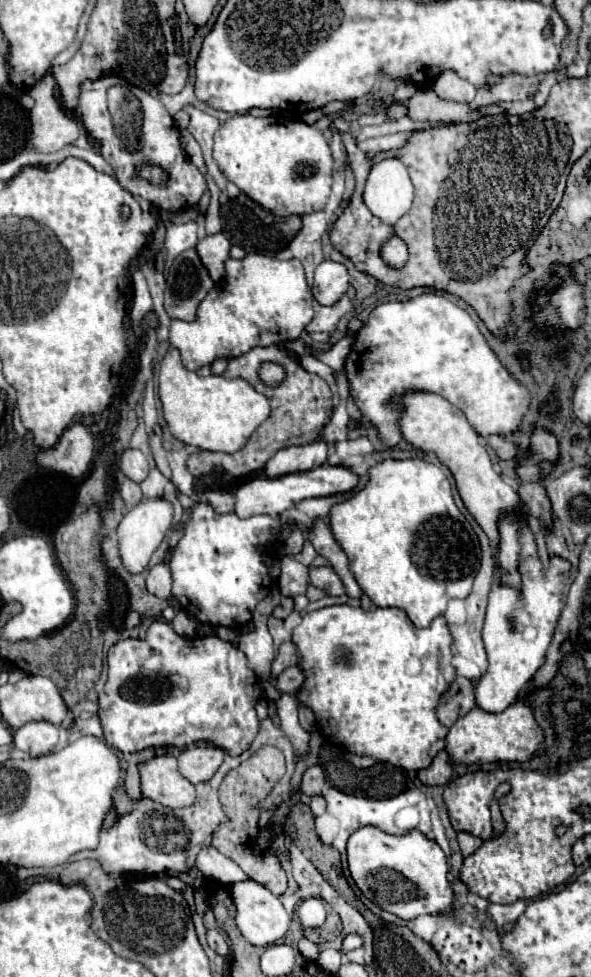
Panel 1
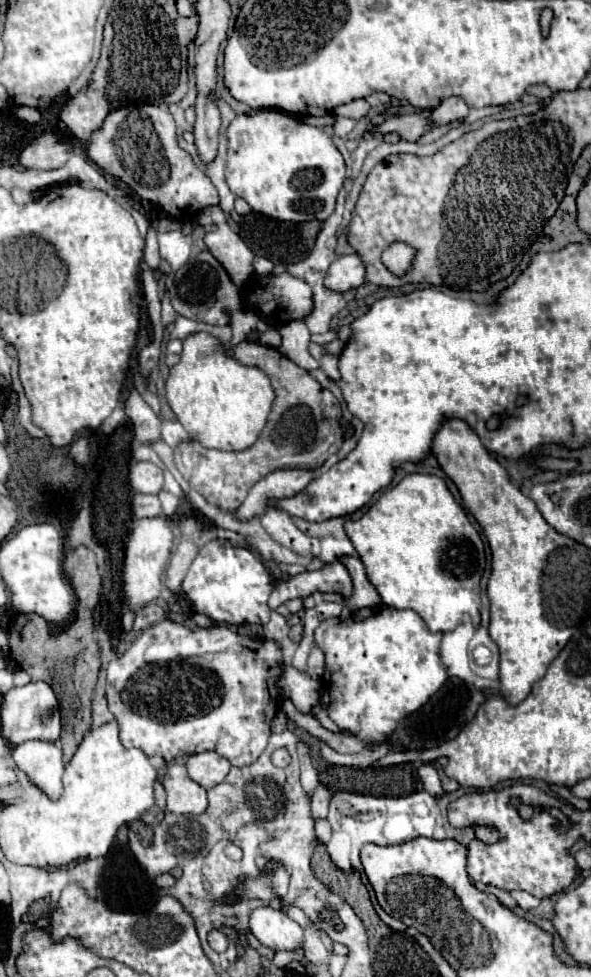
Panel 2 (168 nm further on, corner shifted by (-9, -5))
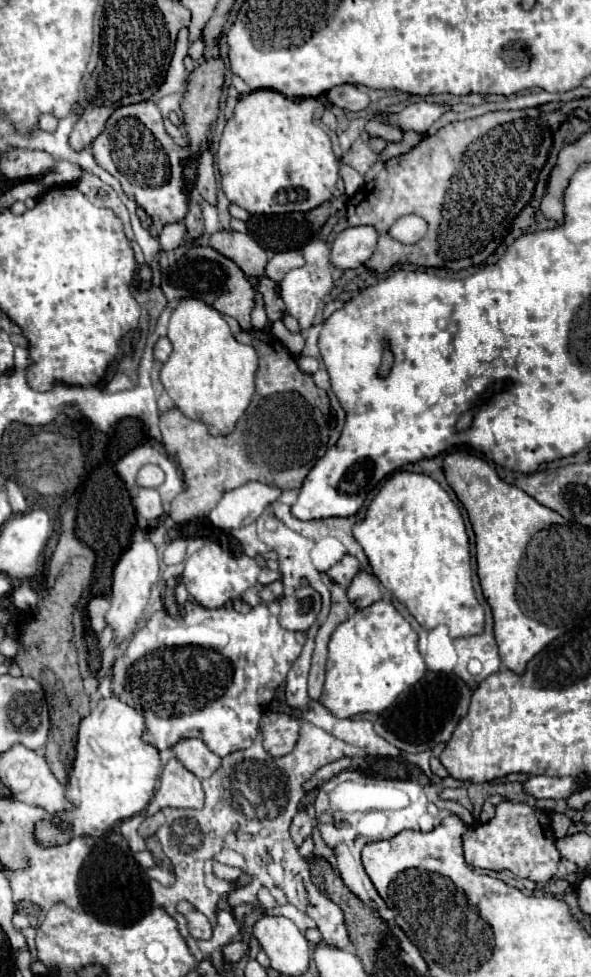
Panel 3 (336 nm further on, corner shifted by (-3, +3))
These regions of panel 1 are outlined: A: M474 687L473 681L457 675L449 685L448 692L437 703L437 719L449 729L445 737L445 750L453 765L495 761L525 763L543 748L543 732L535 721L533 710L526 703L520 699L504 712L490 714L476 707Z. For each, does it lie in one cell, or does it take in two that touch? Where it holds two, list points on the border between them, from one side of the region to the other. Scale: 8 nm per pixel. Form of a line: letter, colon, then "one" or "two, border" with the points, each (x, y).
A: two, border (475, 707), (462, 715), (448, 728)

